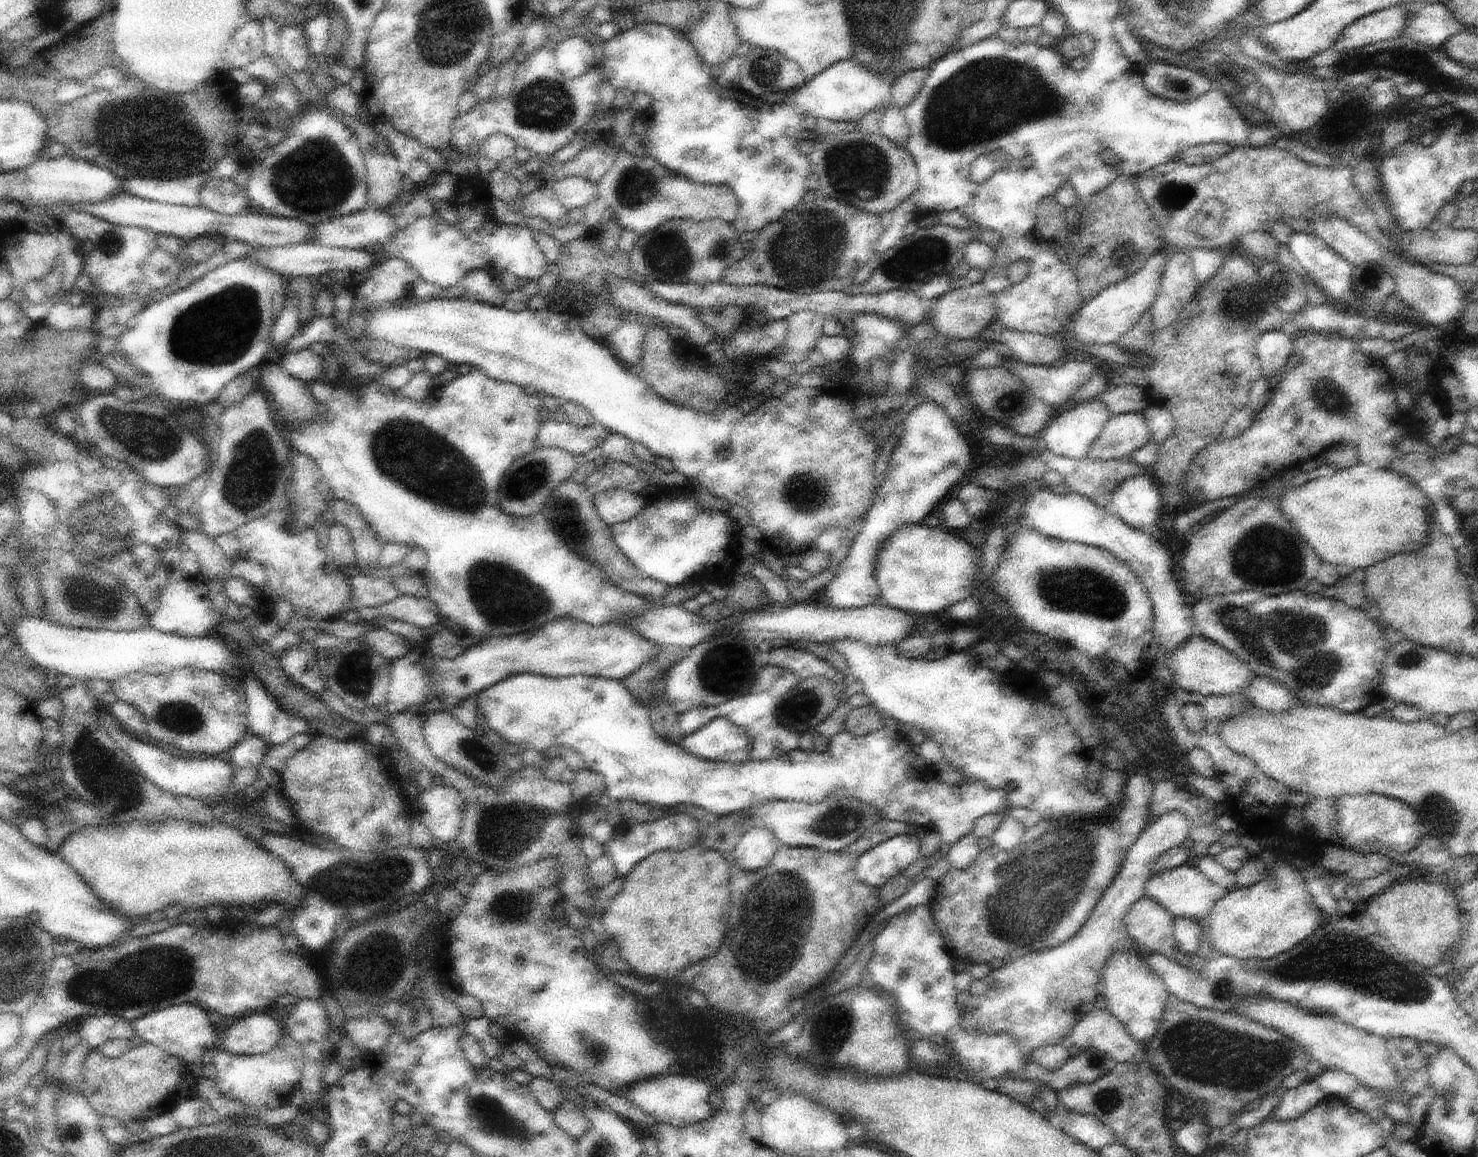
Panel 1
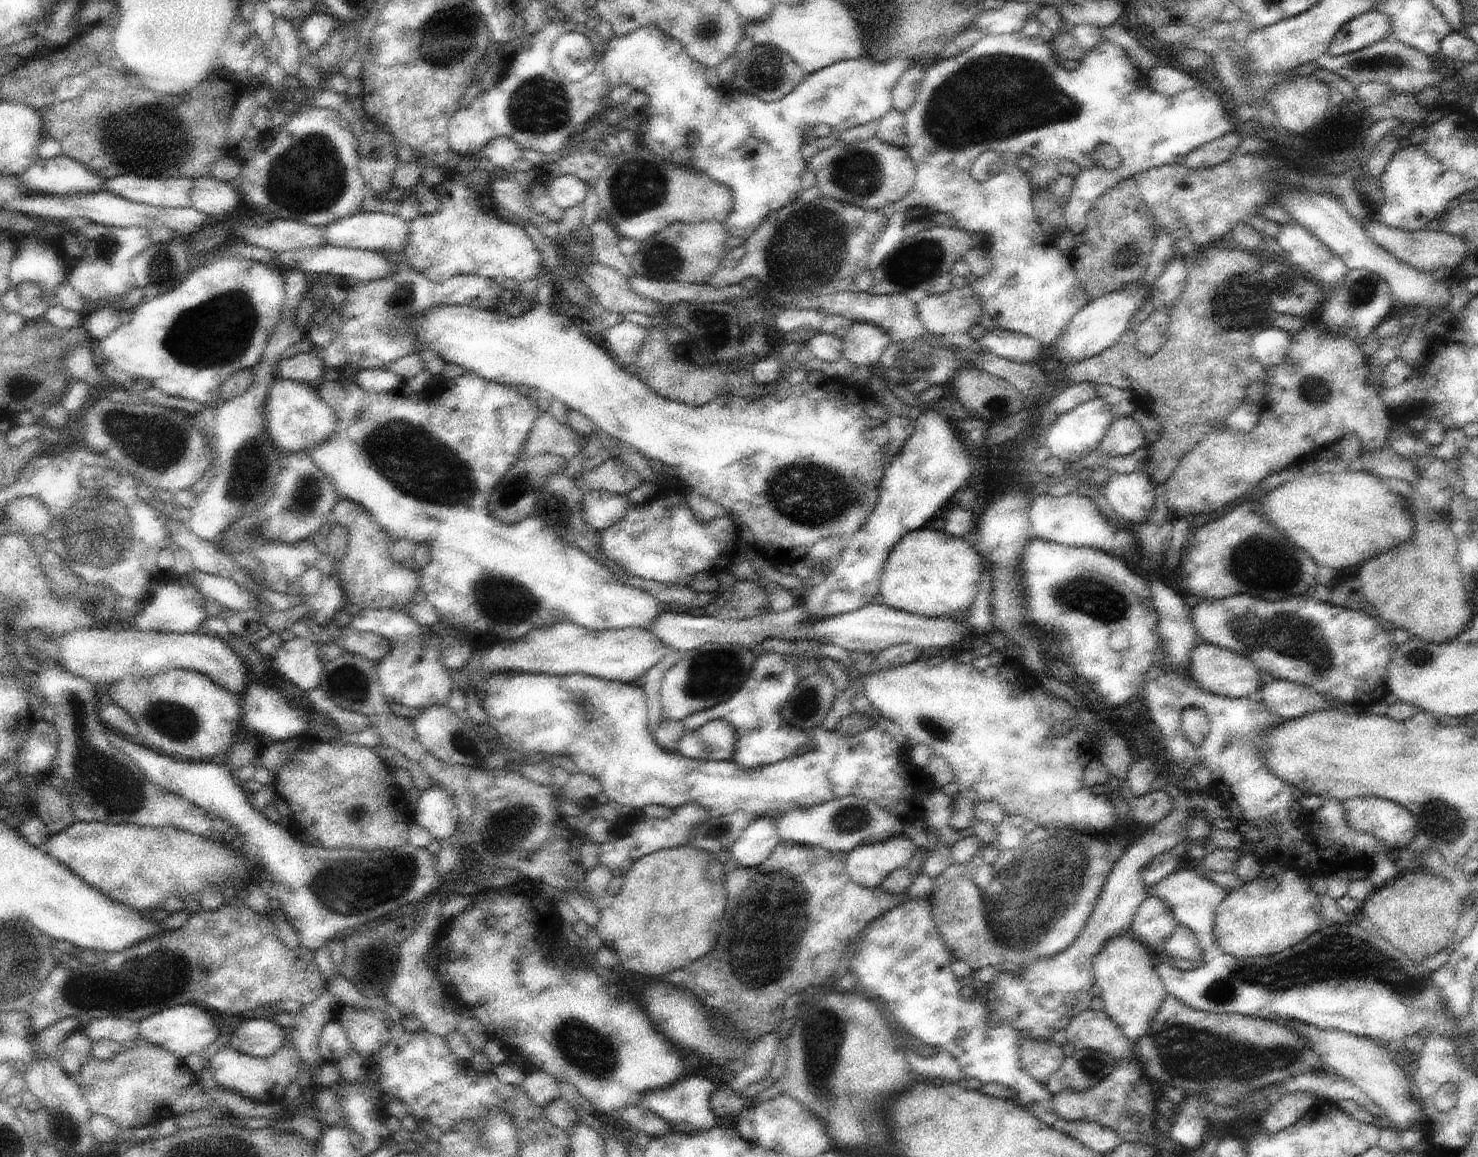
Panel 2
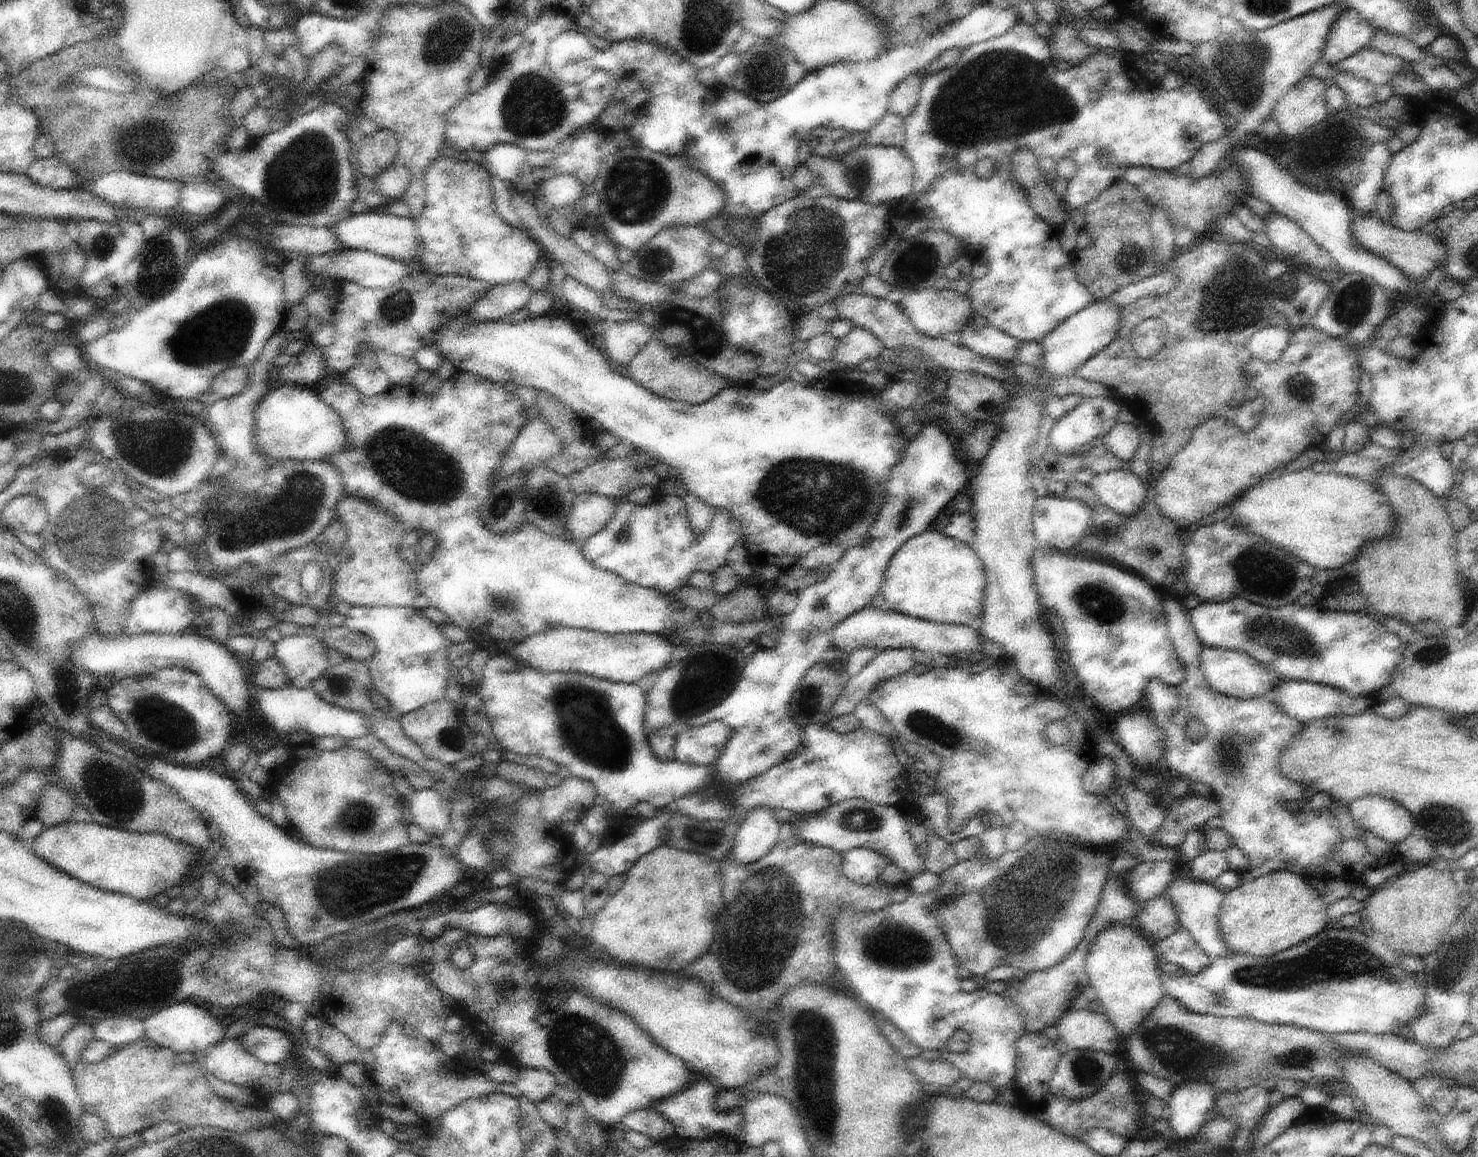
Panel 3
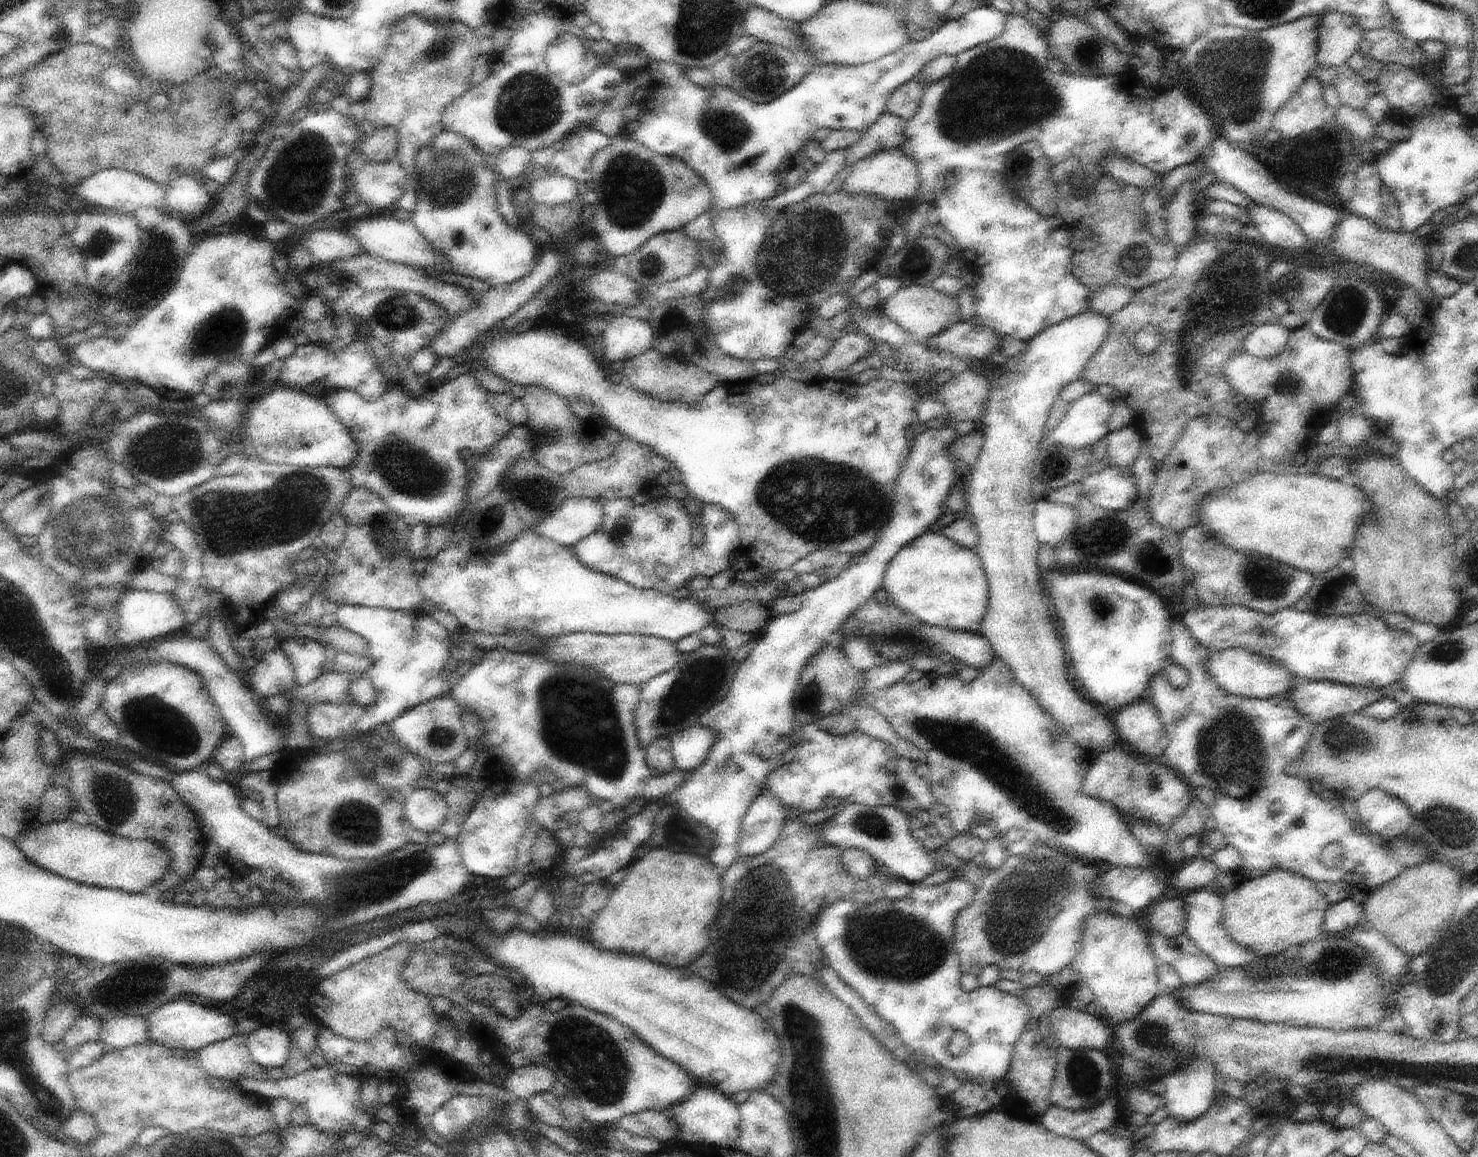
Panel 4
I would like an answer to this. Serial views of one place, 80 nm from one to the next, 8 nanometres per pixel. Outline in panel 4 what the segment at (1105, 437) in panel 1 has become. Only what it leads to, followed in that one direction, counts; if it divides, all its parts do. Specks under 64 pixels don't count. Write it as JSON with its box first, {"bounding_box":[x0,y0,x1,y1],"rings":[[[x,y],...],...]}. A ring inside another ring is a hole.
{"bounding_box":[1107,424,1142,468],"rings":[[[1134,424],[1109,432],[1107,436],[1108,457],[1120,468],[1131,468],[1139,455],[1142,439]]]}

